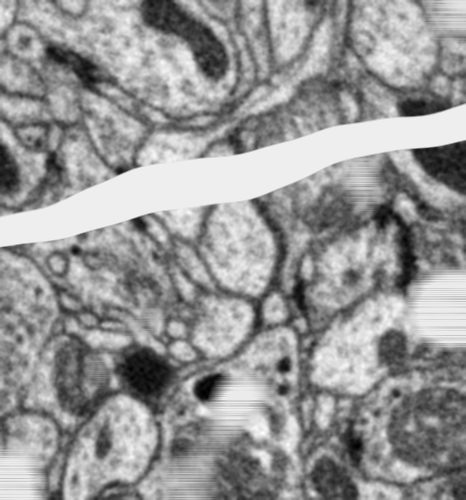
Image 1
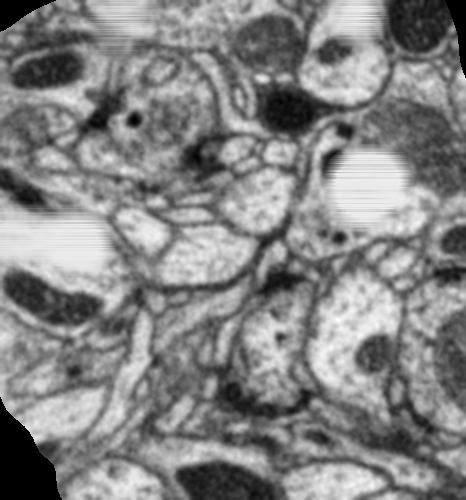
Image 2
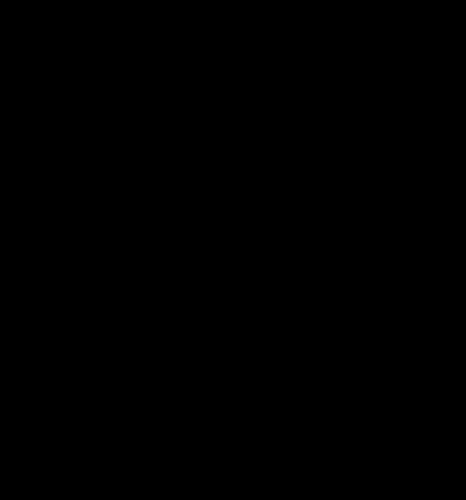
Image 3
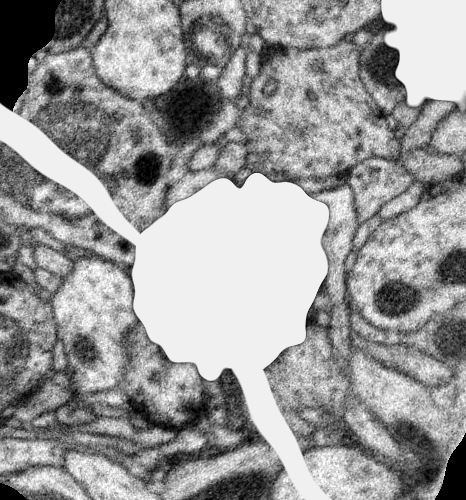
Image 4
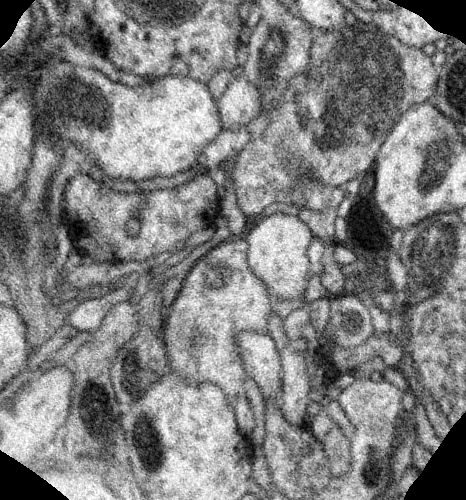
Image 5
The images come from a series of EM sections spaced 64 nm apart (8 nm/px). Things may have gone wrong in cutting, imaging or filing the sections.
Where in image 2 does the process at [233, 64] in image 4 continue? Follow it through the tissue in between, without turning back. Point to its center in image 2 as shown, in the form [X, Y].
[243, 73]

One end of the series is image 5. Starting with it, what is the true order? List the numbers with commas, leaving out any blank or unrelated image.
5, 2, 1, 4

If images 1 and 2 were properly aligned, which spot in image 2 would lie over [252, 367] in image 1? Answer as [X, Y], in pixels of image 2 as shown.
[325, 206]

